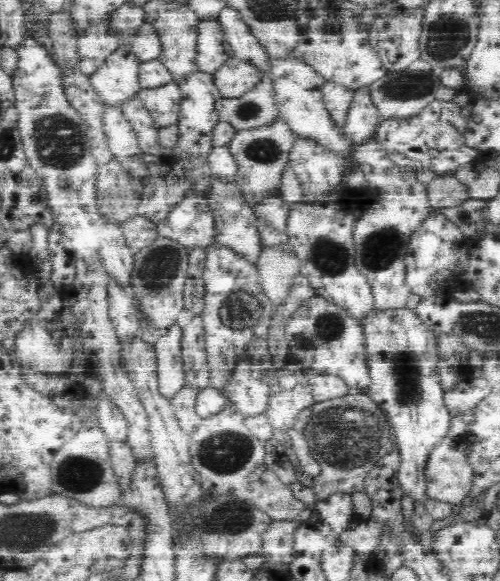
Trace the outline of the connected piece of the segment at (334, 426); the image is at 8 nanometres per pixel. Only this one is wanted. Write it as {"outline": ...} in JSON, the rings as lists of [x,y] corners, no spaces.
{"outline":[[[347,394],[343,398],[323,400],[309,407],[300,427],[309,443],[309,456],[321,467],[319,476],[308,480],[320,508],[325,508],[331,496],[337,493],[349,493],[360,500],[364,491],[364,478],[368,472],[381,457],[398,450],[385,416],[377,402],[373,402],[373,398],[365,394],[357,394],[353,398]]]}

